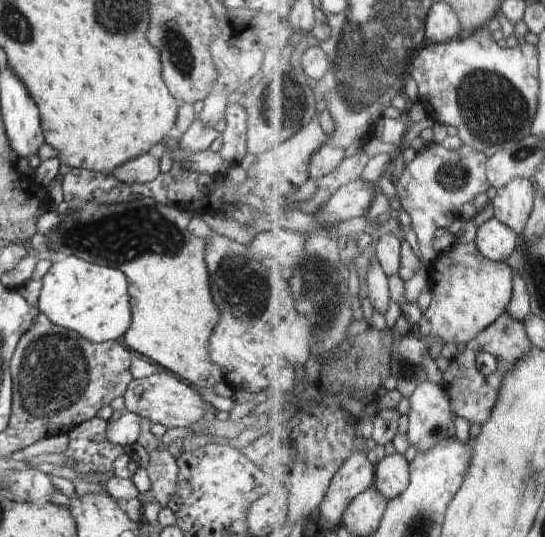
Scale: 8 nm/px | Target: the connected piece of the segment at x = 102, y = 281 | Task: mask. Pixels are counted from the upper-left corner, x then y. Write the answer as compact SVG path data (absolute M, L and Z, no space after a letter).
M69 255L53 261L42 283L37 305L51 323L77 332L91 343L120 341L129 329L132 311L129 285L123 271Z

